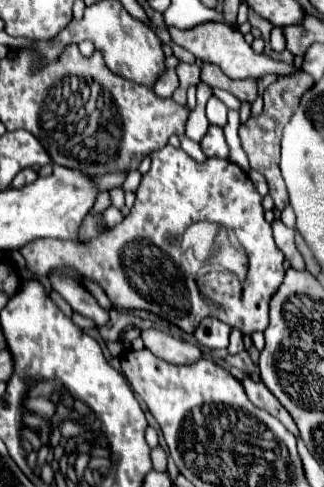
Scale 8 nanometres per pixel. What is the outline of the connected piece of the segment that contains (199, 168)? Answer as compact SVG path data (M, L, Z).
M171 145L155 151L151 155L151 169L143 175L141 185L137 189L135 205L131 207L129 215L115 225L113 229L105 231L99 239L93 239L91 243L75 243L75 241L59 241L59 239L35 239L19 249L19 253L25 257L29 271L21 273L23 283L31 279L31 273L47 275L55 269L75 269L81 275L93 277L107 297L111 299L115 309L145 309L153 315L159 315L167 319L169 323L177 325L185 333L193 333L201 319L213 313L211 305L199 295L195 277L183 269L183 254L181 251L181 239L185 229L193 223L208 221L216 225L219 233L224 234L226 229L233 229L237 239L241 241L249 267L245 281L233 281L231 285L231 305L225 307L225 311L219 309L217 317L223 319L227 325L239 329L245 335L251 335L255 331L265 331L269 325L269 299L275 295L279 285L283 283L283 253L275 247L271 225L263 217L261 207L261 195L255 191L251 179L231 161L227 159L205 159L203 163L197 163L191 159L183 149L173 149Z

